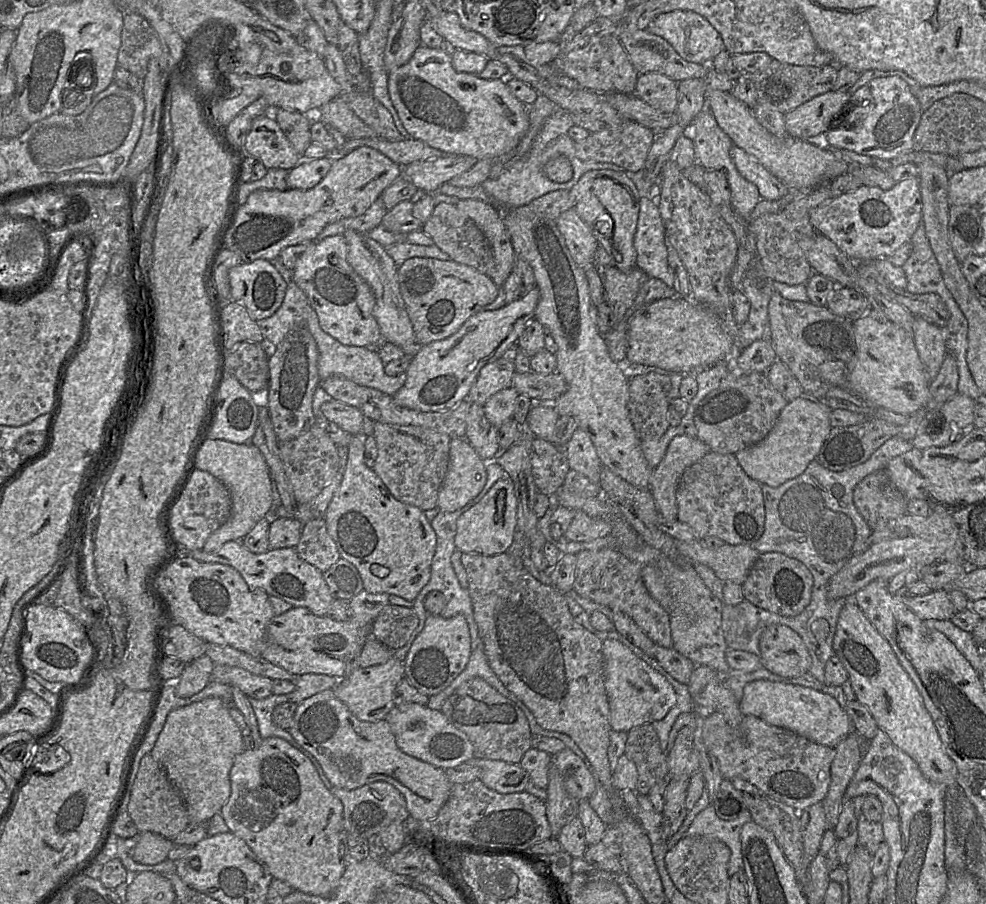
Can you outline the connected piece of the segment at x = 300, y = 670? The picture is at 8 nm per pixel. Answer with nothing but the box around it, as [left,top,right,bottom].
[261,591,389,679]

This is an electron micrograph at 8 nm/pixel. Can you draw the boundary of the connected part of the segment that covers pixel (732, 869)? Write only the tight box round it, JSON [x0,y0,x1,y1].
[686,805,750,876]

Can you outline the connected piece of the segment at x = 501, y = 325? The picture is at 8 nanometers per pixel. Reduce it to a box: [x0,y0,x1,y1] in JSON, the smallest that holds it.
[392,287,539,412]

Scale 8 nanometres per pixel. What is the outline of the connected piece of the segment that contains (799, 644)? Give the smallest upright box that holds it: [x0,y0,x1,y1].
[759,624,811,678]

